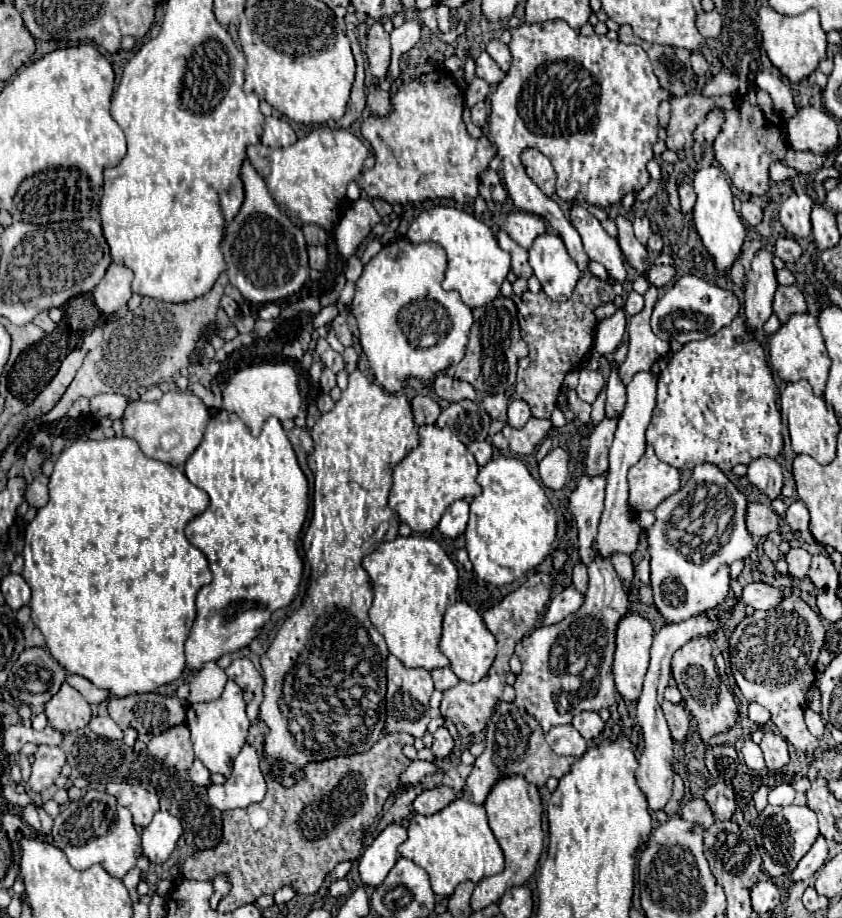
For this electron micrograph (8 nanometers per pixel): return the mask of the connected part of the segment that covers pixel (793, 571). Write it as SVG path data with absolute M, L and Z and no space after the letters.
M791 549L787 553L787 563L789 563L789 575L791 577L805 577L807 571L809 571L809 565L811 565L811 553L805 551L805 549Z

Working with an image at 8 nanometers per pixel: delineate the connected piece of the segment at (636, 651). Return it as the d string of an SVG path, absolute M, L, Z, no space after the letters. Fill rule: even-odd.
M631 611L617 625L615 649L615 687L625 701L637 701L649 665L653 629L645 617Z

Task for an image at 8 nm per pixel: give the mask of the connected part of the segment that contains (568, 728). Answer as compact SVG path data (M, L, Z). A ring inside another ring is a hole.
M557 725L547 733L547 743L557 755L581 757L587 749L587 741L573 725Z

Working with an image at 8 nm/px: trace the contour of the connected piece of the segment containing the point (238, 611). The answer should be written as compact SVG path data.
M223 409L211 417L203 441L185 463L185 475L211 497L207 511L185 527L189 543L201 549L213 573L213 581L197 595L197 619L185 643L187 667L199 671L207 661L217 661L225 653L247 647L269 621L271 613L287 607L295 599L303 575L297 539L309 509L309 485L279 419L267 419L261 435L253 437L235 413Z

